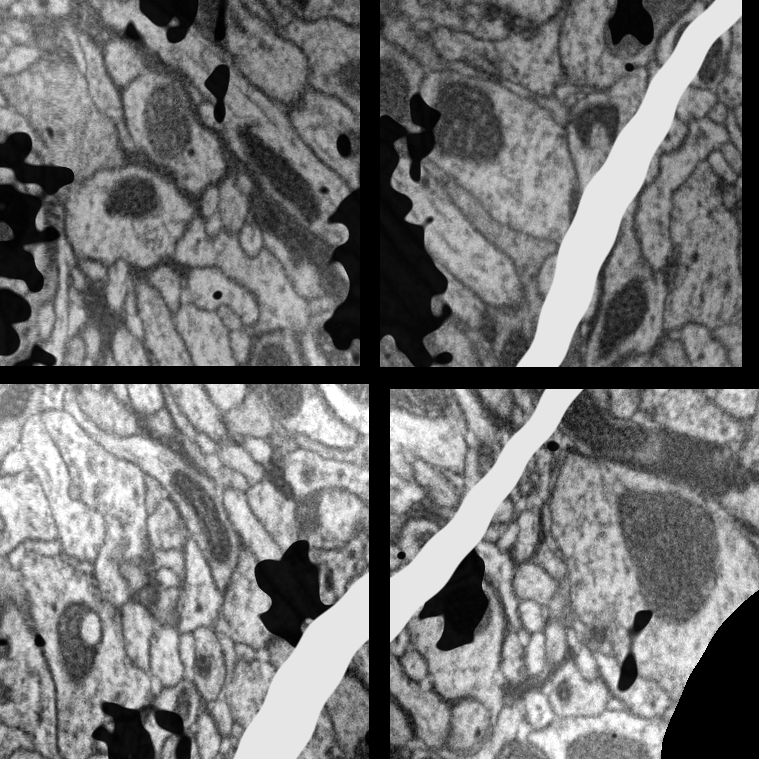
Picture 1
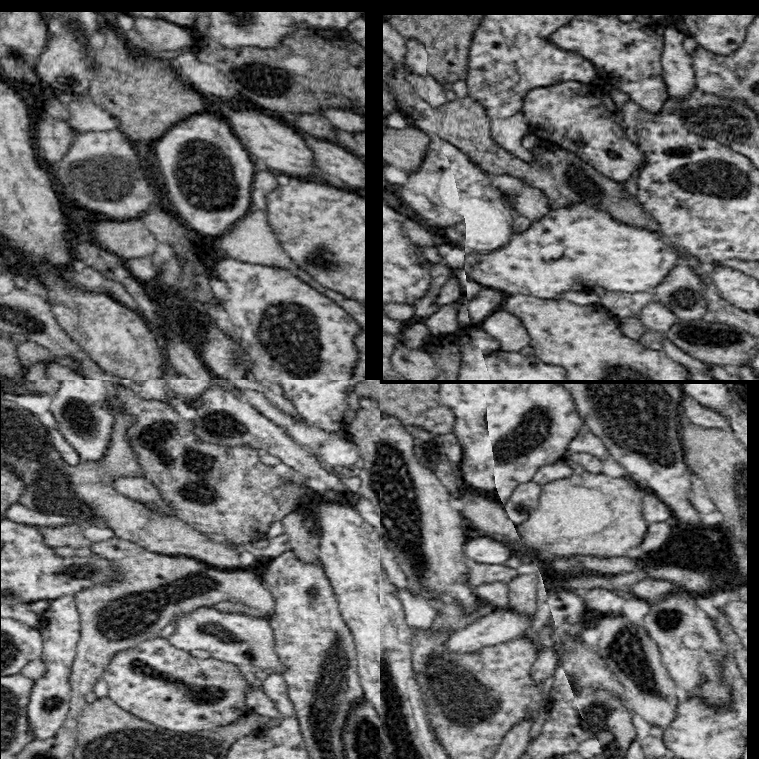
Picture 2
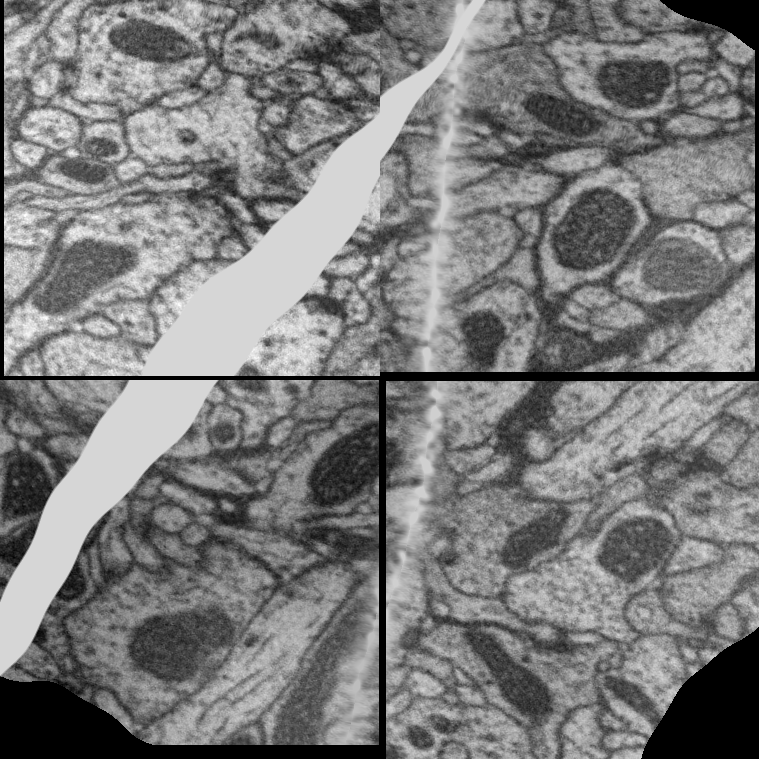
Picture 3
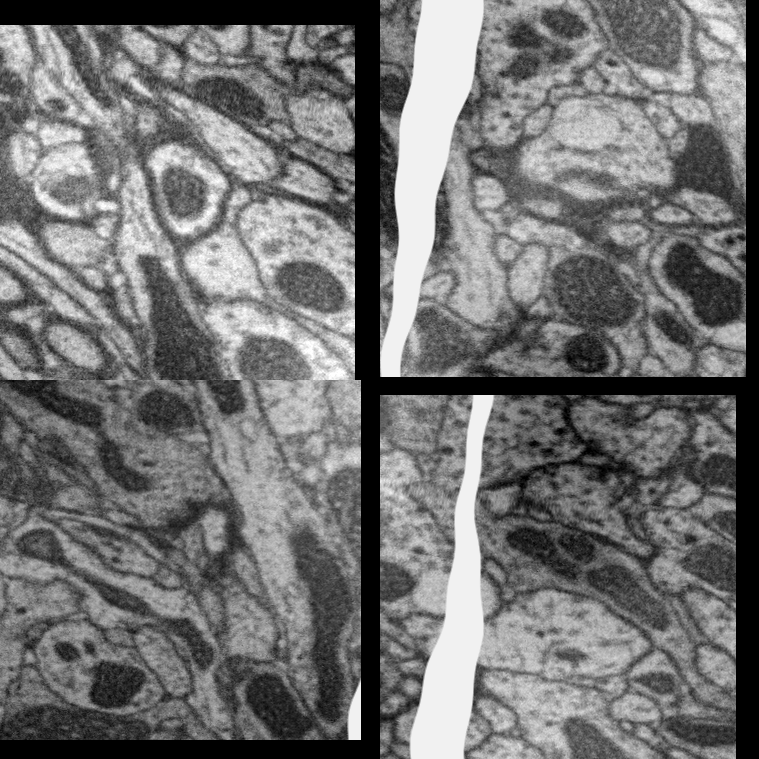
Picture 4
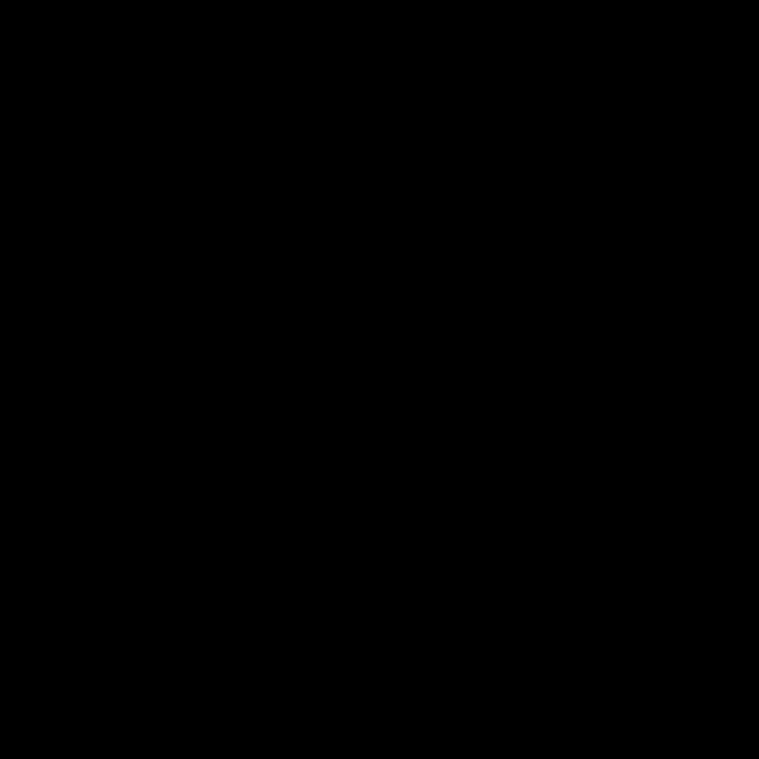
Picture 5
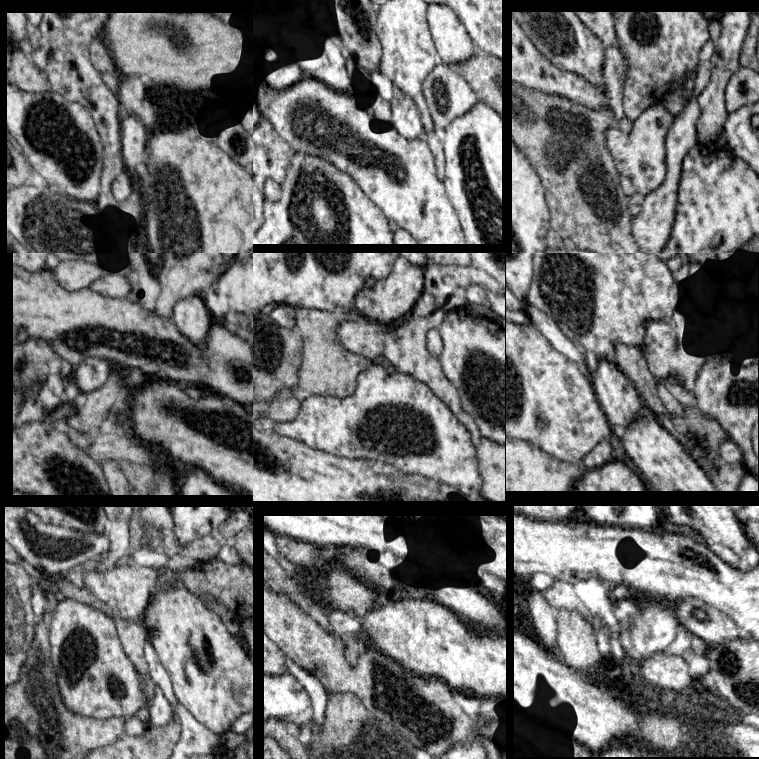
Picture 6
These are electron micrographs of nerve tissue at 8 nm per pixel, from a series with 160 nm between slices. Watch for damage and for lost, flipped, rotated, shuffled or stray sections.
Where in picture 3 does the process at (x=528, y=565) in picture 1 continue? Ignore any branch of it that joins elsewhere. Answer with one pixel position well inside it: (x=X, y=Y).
(x=172, y=520)

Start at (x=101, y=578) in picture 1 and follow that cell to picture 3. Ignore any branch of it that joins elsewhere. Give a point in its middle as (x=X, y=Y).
(x=315, y=120)

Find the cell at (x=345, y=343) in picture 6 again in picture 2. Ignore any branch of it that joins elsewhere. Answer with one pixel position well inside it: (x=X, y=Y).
(x=416, y=367)

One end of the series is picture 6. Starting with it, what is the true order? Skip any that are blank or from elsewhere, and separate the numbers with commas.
6, 4, 2, 3, 1

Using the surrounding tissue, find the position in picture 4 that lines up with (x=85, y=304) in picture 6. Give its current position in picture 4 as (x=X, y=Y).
(x=484, y=296)

